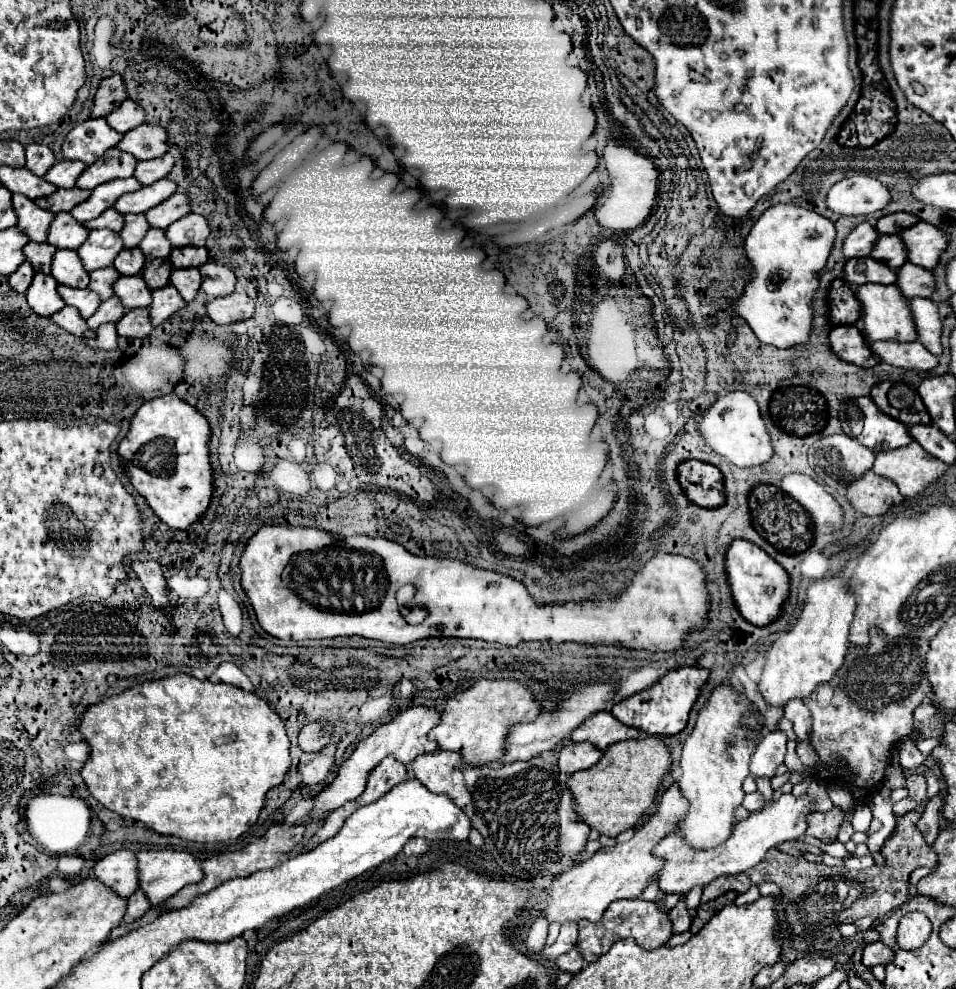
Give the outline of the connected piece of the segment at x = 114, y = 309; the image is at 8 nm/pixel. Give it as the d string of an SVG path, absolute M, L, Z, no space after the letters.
M110 297L108 301L102 301L102 303L100 303L100 307L96 309L96 313L94 313L92 317L86 319L88 329L96 331L102 323L108 323L108 321L116 323L124 313L126 313L126 309L124 309L122 303L118 301L118 297Z

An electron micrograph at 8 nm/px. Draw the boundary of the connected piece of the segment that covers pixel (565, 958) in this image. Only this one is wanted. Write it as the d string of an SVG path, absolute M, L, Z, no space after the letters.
M577 946L558 957L556 964L563 971L578 973L586 964Z

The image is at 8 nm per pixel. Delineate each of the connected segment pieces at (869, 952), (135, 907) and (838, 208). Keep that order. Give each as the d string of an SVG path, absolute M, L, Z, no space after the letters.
M882 941L876 943L868 943L864 947L864 955L862 955L862 963L866 967L874 967L874 965L888 965L890 961L894 961L894 949L890 949L888 945L884 945Z
M136 891L132 897L128 897L128 911L124 921L134 921L134 917L142 917L146 909L150 909L150 899L146 897L146 893Z
M852 175L834 183L826 195L826 205L836 215L868 215L890 201L888 189L872 177Z

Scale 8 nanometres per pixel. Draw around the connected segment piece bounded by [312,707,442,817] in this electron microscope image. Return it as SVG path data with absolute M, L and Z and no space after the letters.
M408 707L406 711L400 713L400 717L394 719L394 723L386 723L382 729L374 731L374 737L368 737L368 739L360 741L358 747L354 749L354 753L350 755L350 759L344 763L344 769L338 769L336 779L316 797L314 809L312 809L312 817L326 815L328 811L338 809L346 801L356 799L366 787L366 777L368 777L370 769L374 769L386 755L394 755L394 759L398 759L398 761L408 765L410 761L414 761L416 755L436 751L438 743L428 739L428 731L434 725L438 725L440 715L442 713L438 709L434 709L434 707Z

